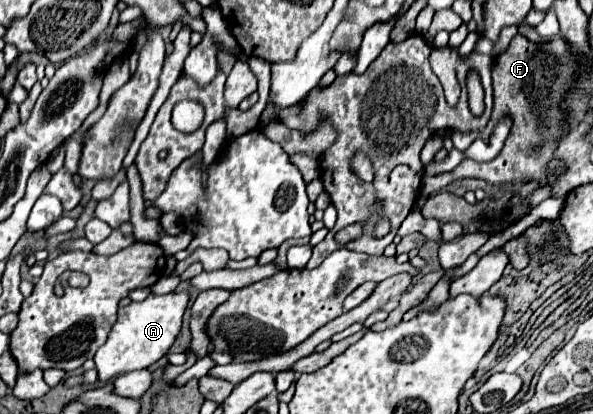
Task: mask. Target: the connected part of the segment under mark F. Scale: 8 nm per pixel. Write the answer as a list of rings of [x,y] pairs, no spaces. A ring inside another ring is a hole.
[[[517,34],[511,40],[509,48],[501,56],[497,56],[493,64],[493,94],[497,104],[493,106],[493,114],[487,128],[481,132],[467,132],[467,134],[453,130],[453,136],[451,136],[453,146],[465,152],[475,138],[489,138],[497,122],[509,116],[513,120],[513,126],[501,154],[491,162],[475,162],[471,158],[463,158],[461,164],[449,172],[435,174],[435,176],[425,174],[425,178],[421,180],[421,196],[427,198],[443,190],[447,184],[461,178],[481,178],[497,186],[519,186],[527,180],[547,184],[553,178],[559,178],[561,174],[565,174],[563,162],[559,162],[559,166],[553,172],[549,172],[547,166],[553,160],[557,142],[563,138],[563,134],[571,130],[567,126],[567,110],[563,102],[573,82],[577,82],[577,72],[573,70],[573,58],[569,58],[569,46],[565,46],[565,40],[561,36],[549,42],[535,44],[525,36]]]

